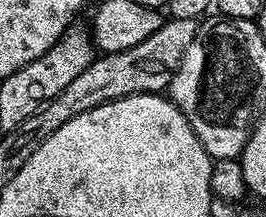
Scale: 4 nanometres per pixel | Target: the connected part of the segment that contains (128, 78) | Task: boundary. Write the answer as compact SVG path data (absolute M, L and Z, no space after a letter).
M168 18L157 33L143 35L137 45L124 51L100 54L77 78L83 79L83 83L92 90L90 95L99 98L102 103L111 102L107 95L112 99L125 99L166 92L183 60L185 49L189 49L201 30L200 24L197 24L195 19Z

